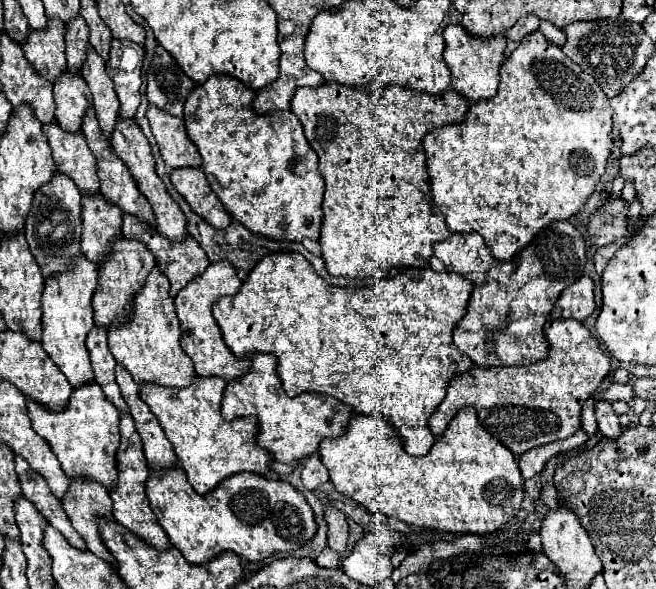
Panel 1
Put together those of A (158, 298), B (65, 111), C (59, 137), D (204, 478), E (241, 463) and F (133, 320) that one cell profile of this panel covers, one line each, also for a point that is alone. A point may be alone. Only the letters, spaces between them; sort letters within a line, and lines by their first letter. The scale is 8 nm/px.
A F
B
C
D E

